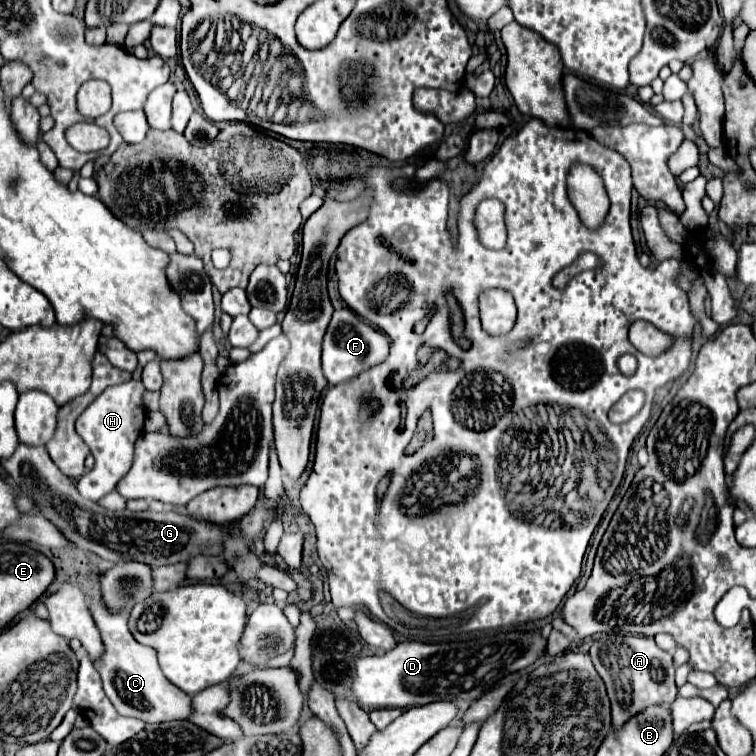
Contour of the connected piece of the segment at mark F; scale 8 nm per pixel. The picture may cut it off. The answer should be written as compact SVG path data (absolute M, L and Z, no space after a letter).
M348 307L336 309L334 315L332 315L332 321L326 329L324 343L322 343L322 371L324 371L324 377L328 379L330 385L346 381L346 379L358 375L360 371L382 363L384 357L388 355L388 347L390 347L390 341L388 341L388 335L384 331L380 331L378 327L368 325L364 319L360 319Z

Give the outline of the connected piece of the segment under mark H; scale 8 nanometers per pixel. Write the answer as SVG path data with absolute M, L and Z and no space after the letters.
M128 381L122 385L108 387L98 399L78 417L76 421L76 433L84 439L84 443L90 447L96 465L92 471L84 473L80 481L76 483L76 489L82 497L90 501L100 501L110 491L114 491L114 485L126 475L126 471L132 465L132 453L134 453L134 441L144 431L146 421L146 409L142 403L144 385L142 381Z

